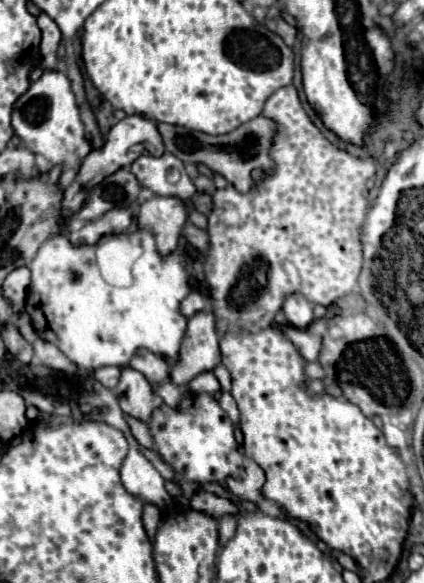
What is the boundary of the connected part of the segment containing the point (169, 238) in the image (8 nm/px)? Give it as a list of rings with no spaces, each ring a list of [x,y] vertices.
[[[152,197],[138,211],[138,227],[148,227],[156,235],[160,255],[176,251],[182,225],[188,221],[190,203],[178,197]]]

